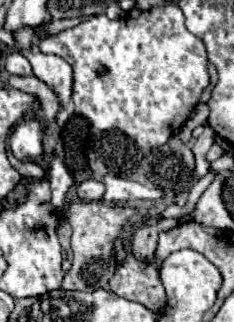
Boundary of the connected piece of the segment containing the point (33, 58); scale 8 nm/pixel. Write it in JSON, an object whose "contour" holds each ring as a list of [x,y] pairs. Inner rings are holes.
{"contour":[[[29,49],[21,51],[31,67],[35,77],[45,81],[53,87],[53,91],[59,95],[61,105],[65,105],[71,99],[71,87],[73,87],[73,67],[61,59],[59,55],[47,55],[47,53],[33,53]]]}

